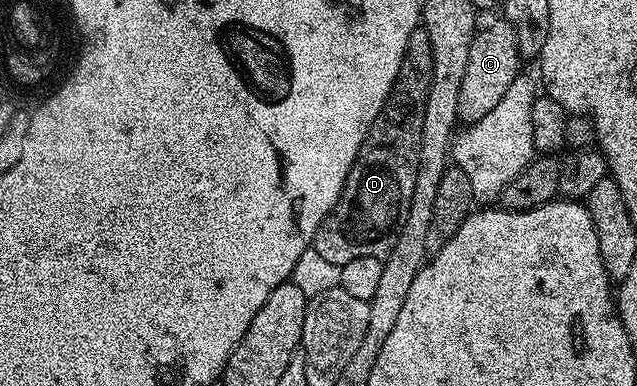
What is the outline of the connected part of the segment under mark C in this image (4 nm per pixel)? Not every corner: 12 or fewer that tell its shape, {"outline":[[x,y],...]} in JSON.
{"outline":[[509,22],[475,33],[458,117],[480,121],[524,62]]}

